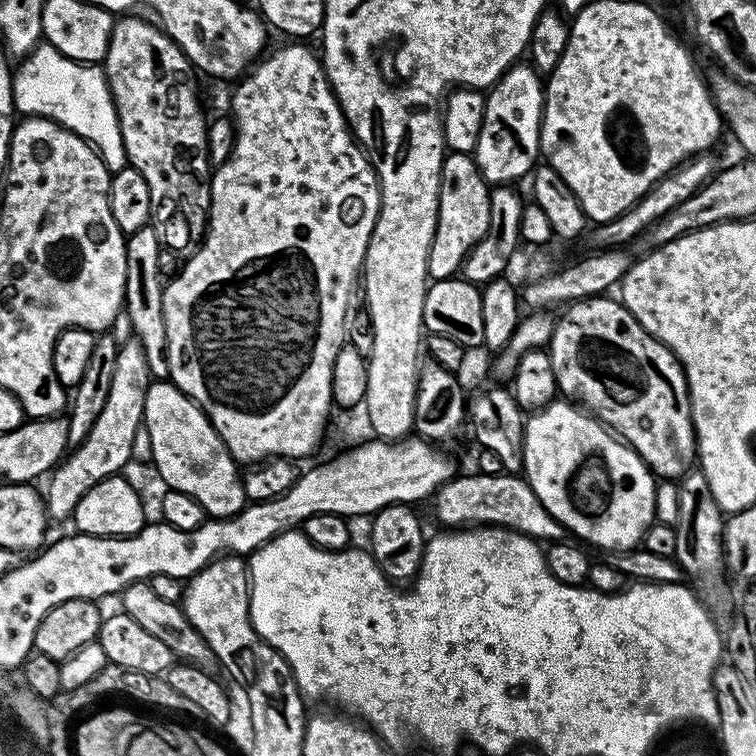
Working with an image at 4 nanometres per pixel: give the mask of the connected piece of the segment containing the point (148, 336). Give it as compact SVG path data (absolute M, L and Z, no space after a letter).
M151 226L137 228L135 232L127 237L128 249L126 250L126 286L124 287L124 308L128 320L132 323L135 339L140 341L142 350L146 354L146 366L149 373L157 381L168 380L168 343L166 342L166 322L164 321L164 285L160 280L160 244L162 248L162 236Z

